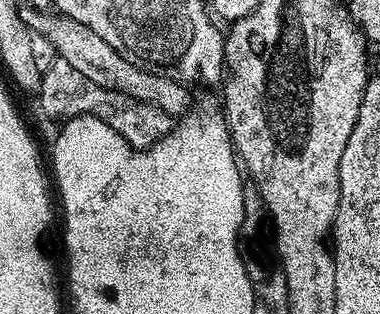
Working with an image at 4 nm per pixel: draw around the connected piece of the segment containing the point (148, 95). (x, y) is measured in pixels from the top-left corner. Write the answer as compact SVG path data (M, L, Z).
M100 34L90 36L92 42L80 42L80 40L53 40L56 42L55 50L61 59L72 66L79 77L91 80L98 88L103 88L106 92L118 92L119 97L131 96L133 100L139 100L145 104L156 106L164 110L168 115L178 118L191 111L190 91L187 85L172 78L164 78L160 74L152 74L132 62L128 62Z

